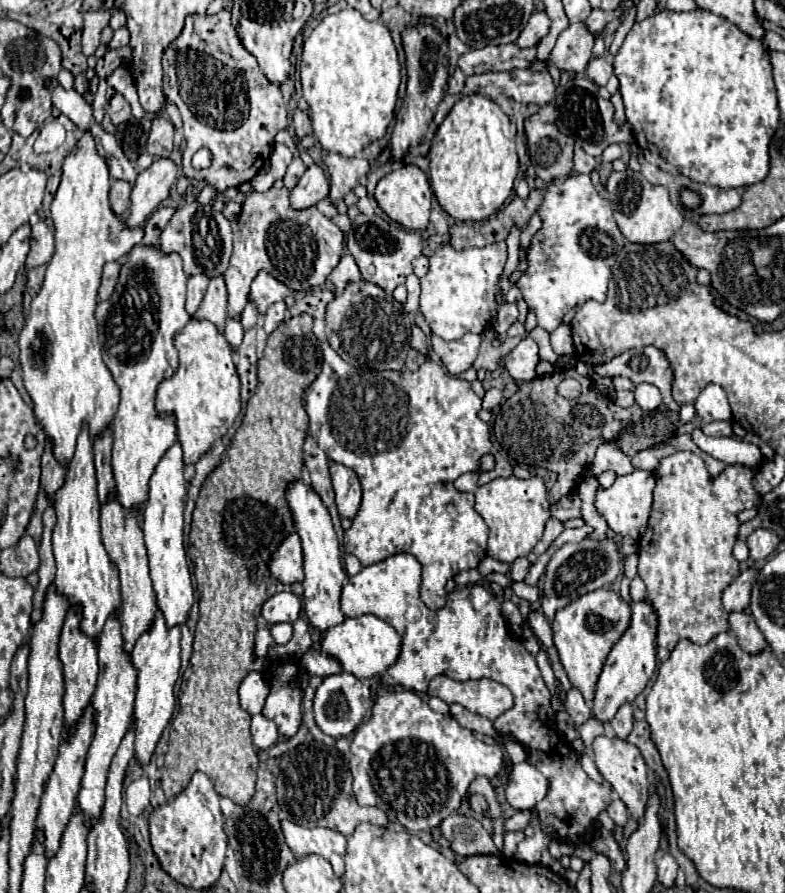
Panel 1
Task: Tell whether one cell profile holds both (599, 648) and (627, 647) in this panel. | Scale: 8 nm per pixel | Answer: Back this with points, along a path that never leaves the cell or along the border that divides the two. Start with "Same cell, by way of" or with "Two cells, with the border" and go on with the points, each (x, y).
Two cells, with the border (592, 708), (597, 681), (605, 661), (611, 649), (630, 627), (632, 617), (631, 604)

